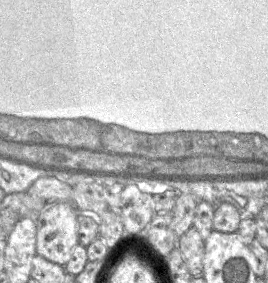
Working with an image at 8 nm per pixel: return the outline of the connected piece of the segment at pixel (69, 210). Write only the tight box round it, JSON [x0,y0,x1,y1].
[35,203,78,266]

